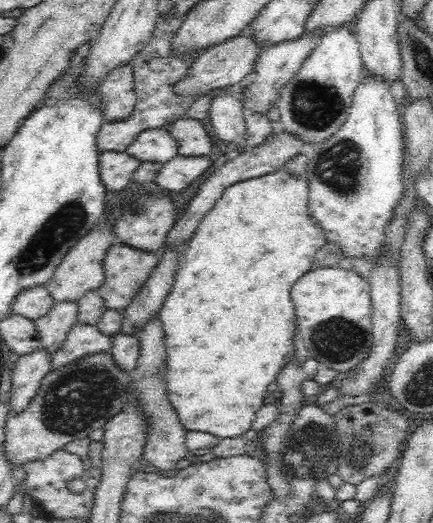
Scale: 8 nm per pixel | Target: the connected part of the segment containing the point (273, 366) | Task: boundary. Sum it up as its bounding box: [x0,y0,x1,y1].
[158,167,327,438]

